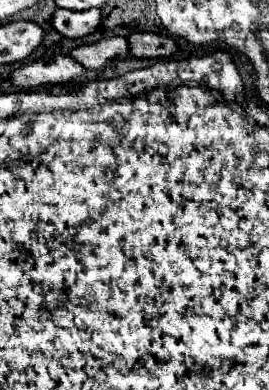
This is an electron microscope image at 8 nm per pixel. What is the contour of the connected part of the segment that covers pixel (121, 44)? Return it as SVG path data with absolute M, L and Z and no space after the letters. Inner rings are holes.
M115 36L115 38L103 38L93 44L83 44L77 46L69 52L73 60L77 60L83 68L87 70L99 70L111 60L127 60L129 56L129 44L125 38Z

